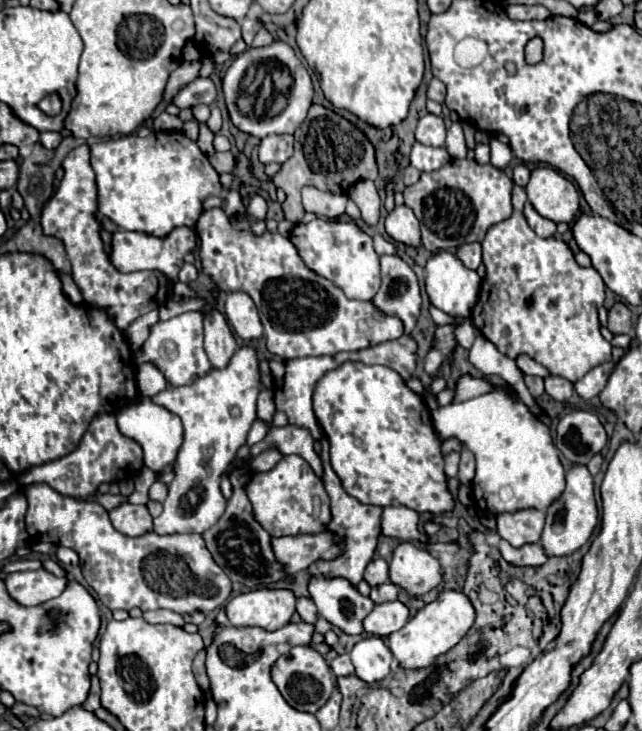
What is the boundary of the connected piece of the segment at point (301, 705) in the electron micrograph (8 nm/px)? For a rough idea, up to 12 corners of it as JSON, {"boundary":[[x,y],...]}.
{"boundary":[[292,647],[272,681],[298,711],[316,713],[332,695],[326,659]]}

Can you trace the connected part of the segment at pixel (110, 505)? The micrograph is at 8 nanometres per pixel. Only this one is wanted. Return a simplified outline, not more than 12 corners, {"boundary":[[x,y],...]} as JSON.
{"boundary":[[96,493],[94,499],[104,509],[114,509],[124,503],[124,495],[102,495]]}

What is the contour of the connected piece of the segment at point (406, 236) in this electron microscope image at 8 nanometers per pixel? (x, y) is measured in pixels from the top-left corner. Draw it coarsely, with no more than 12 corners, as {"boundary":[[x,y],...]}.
{"boundary":[[396,205],[386,217],[386,231],[394,241],[420,245],[414,211]]}

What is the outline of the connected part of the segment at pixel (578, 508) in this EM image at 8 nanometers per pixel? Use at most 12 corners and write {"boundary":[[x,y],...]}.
{"boundary":[[572,465],[546,509],[546,555],[580,549],[598,523],[594,479]]}

